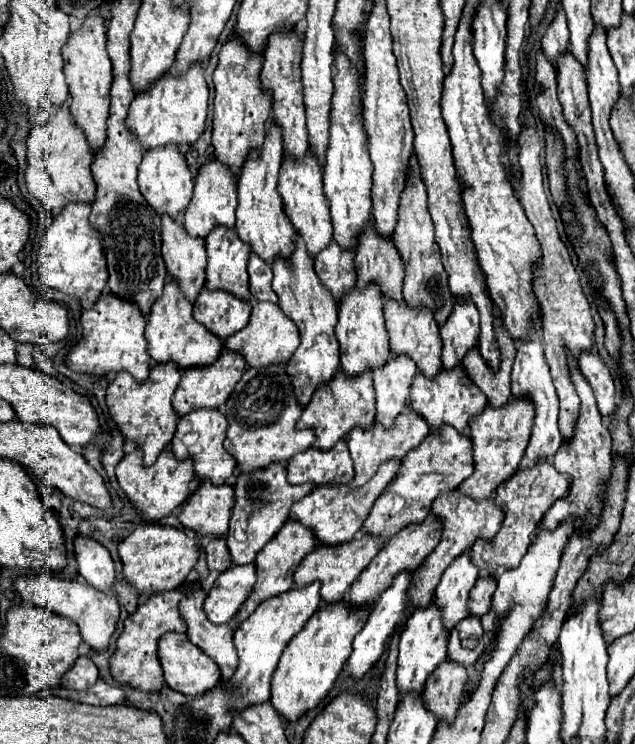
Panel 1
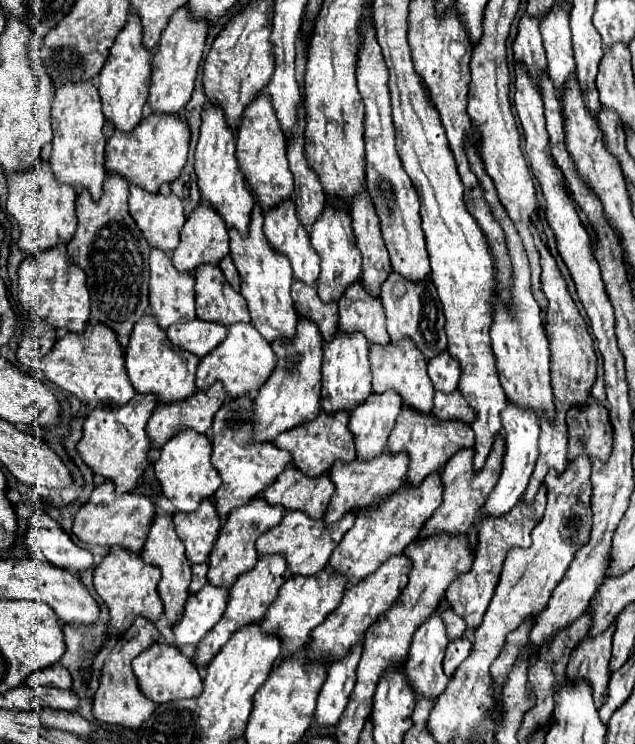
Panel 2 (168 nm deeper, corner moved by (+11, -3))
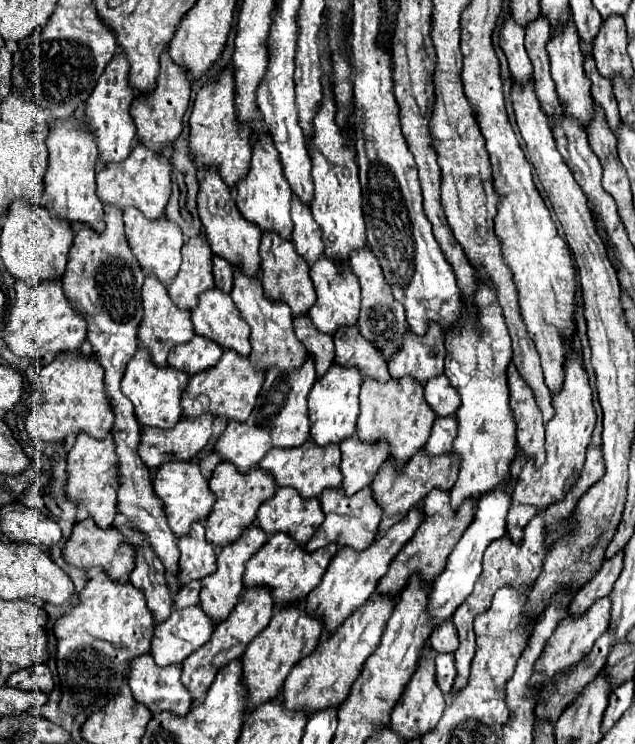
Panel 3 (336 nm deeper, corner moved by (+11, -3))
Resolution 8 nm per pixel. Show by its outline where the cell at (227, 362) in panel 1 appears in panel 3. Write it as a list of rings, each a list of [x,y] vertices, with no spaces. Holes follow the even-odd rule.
[[[205,413],[197,419],[179,419],[171,429],[143,427],[139,455],[147,467],[159,467],[165,459],[193,459],[209,441],[213,415]]]

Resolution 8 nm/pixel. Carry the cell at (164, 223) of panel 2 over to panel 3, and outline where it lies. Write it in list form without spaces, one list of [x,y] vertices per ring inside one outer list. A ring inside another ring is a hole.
[[[127,207],[123,211],[125,219],[125,233],[129,239],[129,245],[133,247],[133,255],[141,263],[145,275],[157,275],[163,279],[163,283],[171,283],[173,275],[177,275],[181,265],[181,247],[183,247],[183,233],[177,223],[173,223],[167,217],[161,219],[145,219],[137,207]]]

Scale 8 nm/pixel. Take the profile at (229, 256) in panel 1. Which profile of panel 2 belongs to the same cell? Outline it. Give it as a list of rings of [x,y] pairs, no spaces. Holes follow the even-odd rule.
[[[203,265],[195,271],[195,301],[197,319],[221,323],[249,323],[249,309],[245,299],[233,291],[225,275],[215,265]]]

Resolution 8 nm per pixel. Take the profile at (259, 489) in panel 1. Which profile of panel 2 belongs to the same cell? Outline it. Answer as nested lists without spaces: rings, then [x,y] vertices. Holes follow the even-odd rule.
[[[255,497],[253,503],[239,507],[237,511],[233,511],[225,525],[219,531],[219,539],[215,541],[215,547],[209,555],[209,571],[207,571],[207,579],[211,585],[221,587],[221,589],[231,589],[231,585],[237,581],[239,575],[247,573],[259,559],[257,551],[255,551],[255,541],[259,535],[263,535],[265,531],[269,531],[269,527],[275,527],[281,519],[283,519],[285,511],[281,507],[273,507],[269,503],[265,503],[261,497]]]

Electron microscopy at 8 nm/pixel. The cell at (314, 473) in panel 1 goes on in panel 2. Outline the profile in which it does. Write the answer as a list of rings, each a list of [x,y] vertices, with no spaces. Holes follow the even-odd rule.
[[[289,465],[277,481],[263,491],[269,505],[281,505],[285,511],[305,511],[309,517],[323,517],[335,487],[329,475],[307,479],[301,471]]]

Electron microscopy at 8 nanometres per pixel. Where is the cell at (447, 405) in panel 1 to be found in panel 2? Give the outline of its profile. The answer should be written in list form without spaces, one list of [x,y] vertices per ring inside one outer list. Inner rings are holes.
[[[401,409],[395,429],[389,435],[387,451],[391,455],[397,455],[397,453],[409,455],[409,471],[407,471],[405,479],[409,479],[409,483],[413,483],[413,487],[417,487],[417,483],[421,483],[421,479],[425,479],[427,475],[431,475],[433,471],[441,471],[445,467],[445,463],[457,451],[473,447],[473,439],[475,439],[475,435],[473,435],[471,427],[465,423],[437,421],[431,413],[417,413],[417,411]]]

